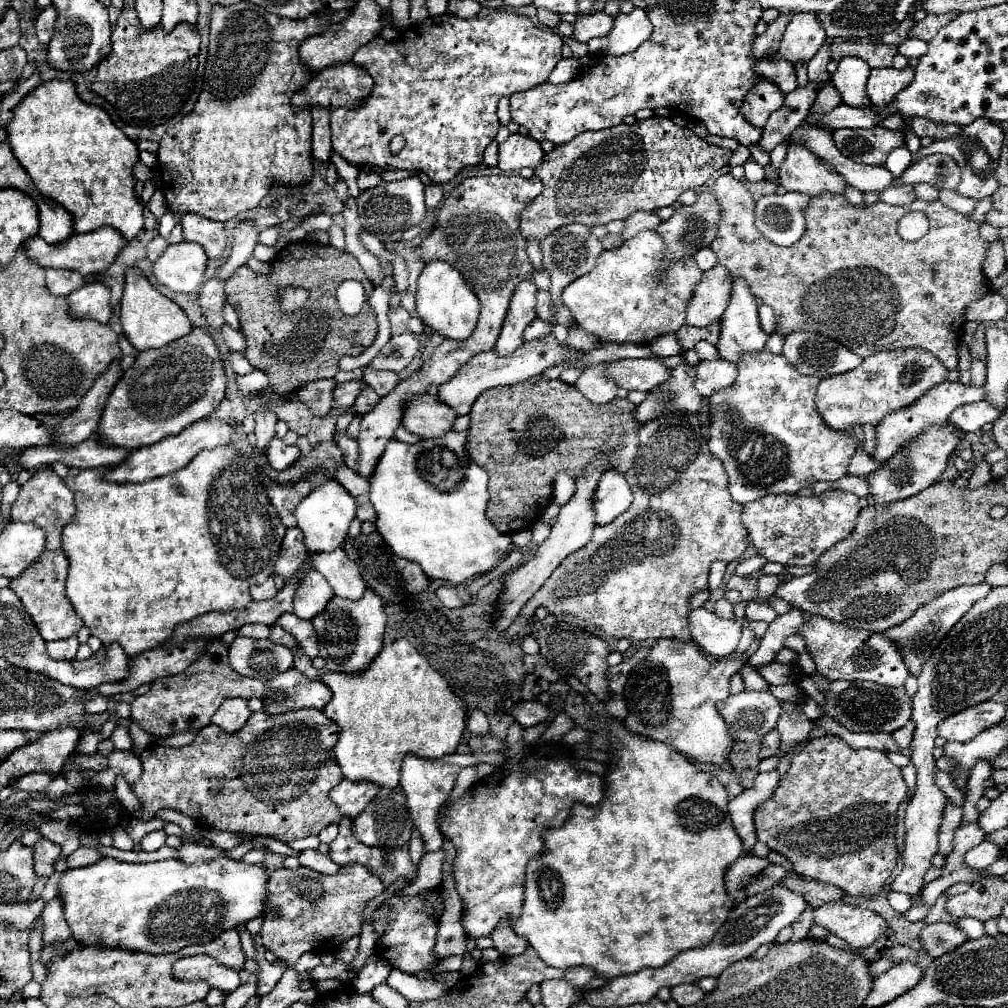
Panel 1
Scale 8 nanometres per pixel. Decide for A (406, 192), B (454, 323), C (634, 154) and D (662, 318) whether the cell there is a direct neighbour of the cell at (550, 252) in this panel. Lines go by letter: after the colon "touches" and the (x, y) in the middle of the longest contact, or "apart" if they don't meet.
A: apart
B: apart
C: touches (563, 225)
D: touches (580, 276)

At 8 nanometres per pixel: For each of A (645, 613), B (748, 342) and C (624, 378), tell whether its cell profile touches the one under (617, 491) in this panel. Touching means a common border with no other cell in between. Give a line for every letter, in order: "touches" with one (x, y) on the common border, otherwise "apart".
A: touches (629, 505)
B: apart
C: apart

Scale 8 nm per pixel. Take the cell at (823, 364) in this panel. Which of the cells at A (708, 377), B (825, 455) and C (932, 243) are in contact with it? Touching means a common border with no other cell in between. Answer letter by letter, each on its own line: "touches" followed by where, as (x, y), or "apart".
A: apart
B: touches (797, 370)
C: touches (829, 338)

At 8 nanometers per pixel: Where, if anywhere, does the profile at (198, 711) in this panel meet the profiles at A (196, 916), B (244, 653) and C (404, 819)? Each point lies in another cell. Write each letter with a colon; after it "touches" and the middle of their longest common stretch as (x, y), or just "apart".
A: apart
B: touches (242, 674)
C: apart

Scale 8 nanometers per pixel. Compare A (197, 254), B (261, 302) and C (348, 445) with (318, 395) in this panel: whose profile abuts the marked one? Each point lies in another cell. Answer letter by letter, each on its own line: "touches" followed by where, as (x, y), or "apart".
A: apart
B: touches (314, 380)
C: apart

